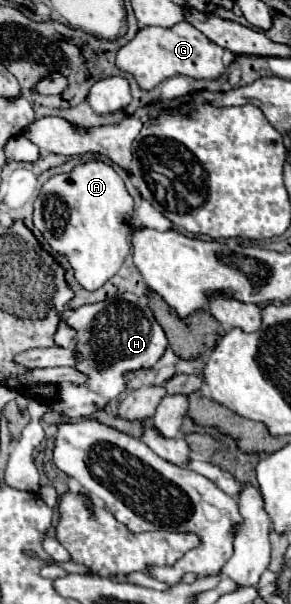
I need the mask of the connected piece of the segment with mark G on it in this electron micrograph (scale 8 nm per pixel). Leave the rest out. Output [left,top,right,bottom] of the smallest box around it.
[117,22,225,92]

